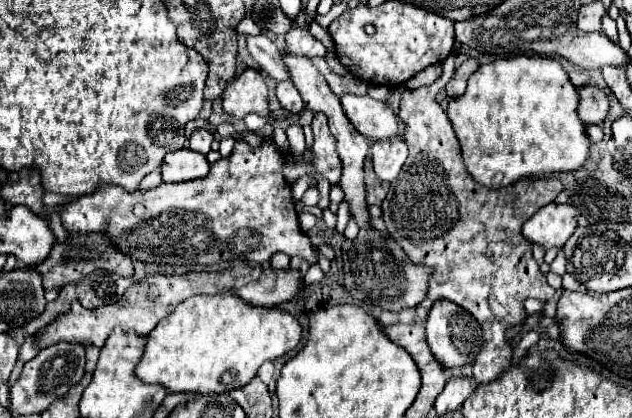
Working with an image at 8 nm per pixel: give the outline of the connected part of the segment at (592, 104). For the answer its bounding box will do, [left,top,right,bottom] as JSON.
[578,85,608,125]

